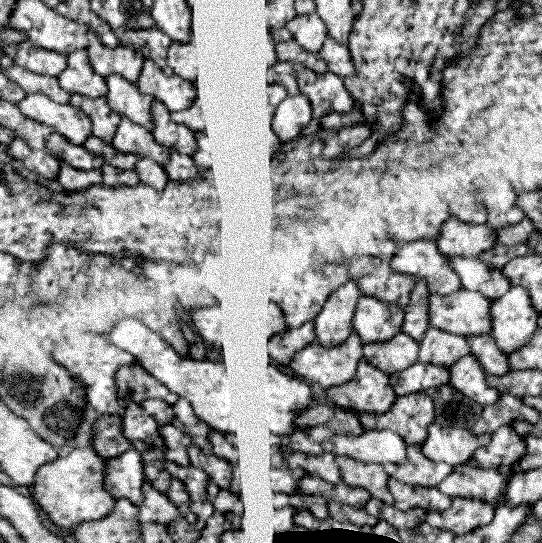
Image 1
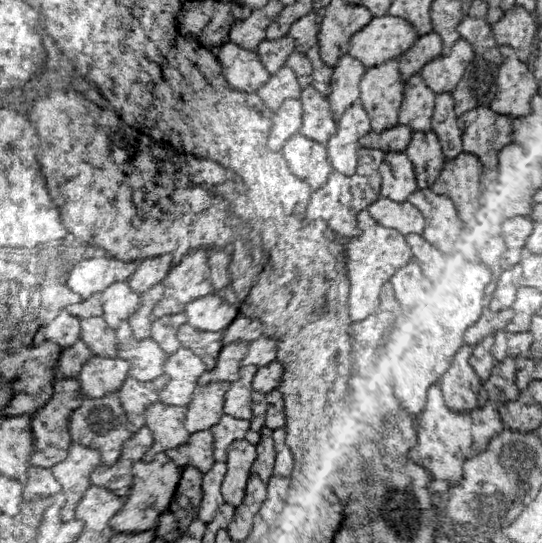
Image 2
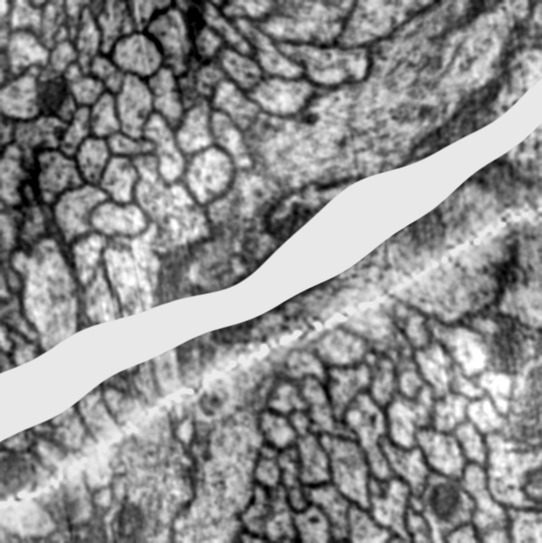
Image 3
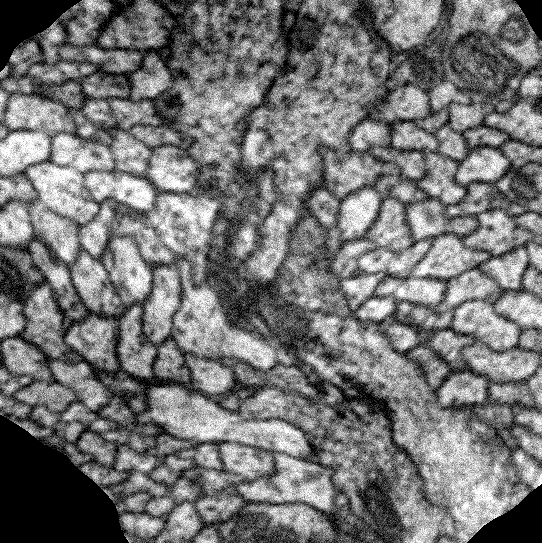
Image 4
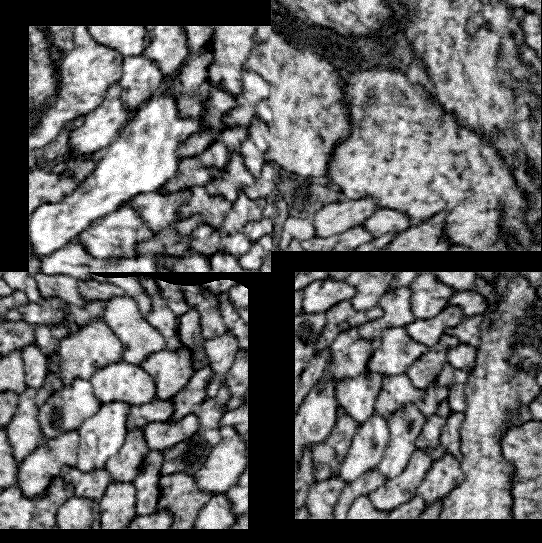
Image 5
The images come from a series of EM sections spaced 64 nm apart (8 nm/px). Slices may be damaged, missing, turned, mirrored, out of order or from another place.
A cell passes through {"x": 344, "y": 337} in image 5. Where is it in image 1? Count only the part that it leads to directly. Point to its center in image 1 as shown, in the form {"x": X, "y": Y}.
{"x": 126, "y": 62}

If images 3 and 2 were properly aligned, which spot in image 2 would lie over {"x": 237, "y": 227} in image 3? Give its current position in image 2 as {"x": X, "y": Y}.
{"x": 281, "y": 206}

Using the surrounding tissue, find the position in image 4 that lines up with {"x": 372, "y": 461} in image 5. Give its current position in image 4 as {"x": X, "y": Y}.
{"x": 519, "y": 321}

